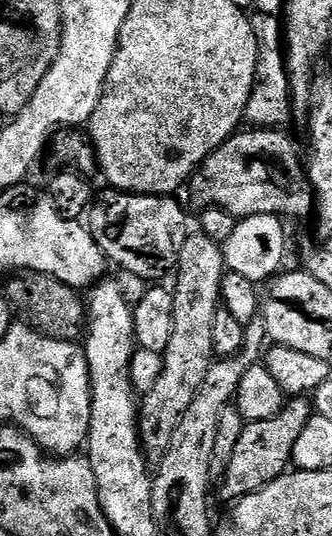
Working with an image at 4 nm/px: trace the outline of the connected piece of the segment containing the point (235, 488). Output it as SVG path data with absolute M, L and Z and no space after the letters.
M295 396L284 405L277 416L273 416L273 420L249 422L244 425L241 440L237 442L233 456L226 463L227 475L224 476L223 487L219 490L220 496L227 504L238 502L240 498L265 488L273 480L277 480L277 476L288 473L292 465L293 447L296 446L305 424L311 417L313 417L312 403L306 397Z

